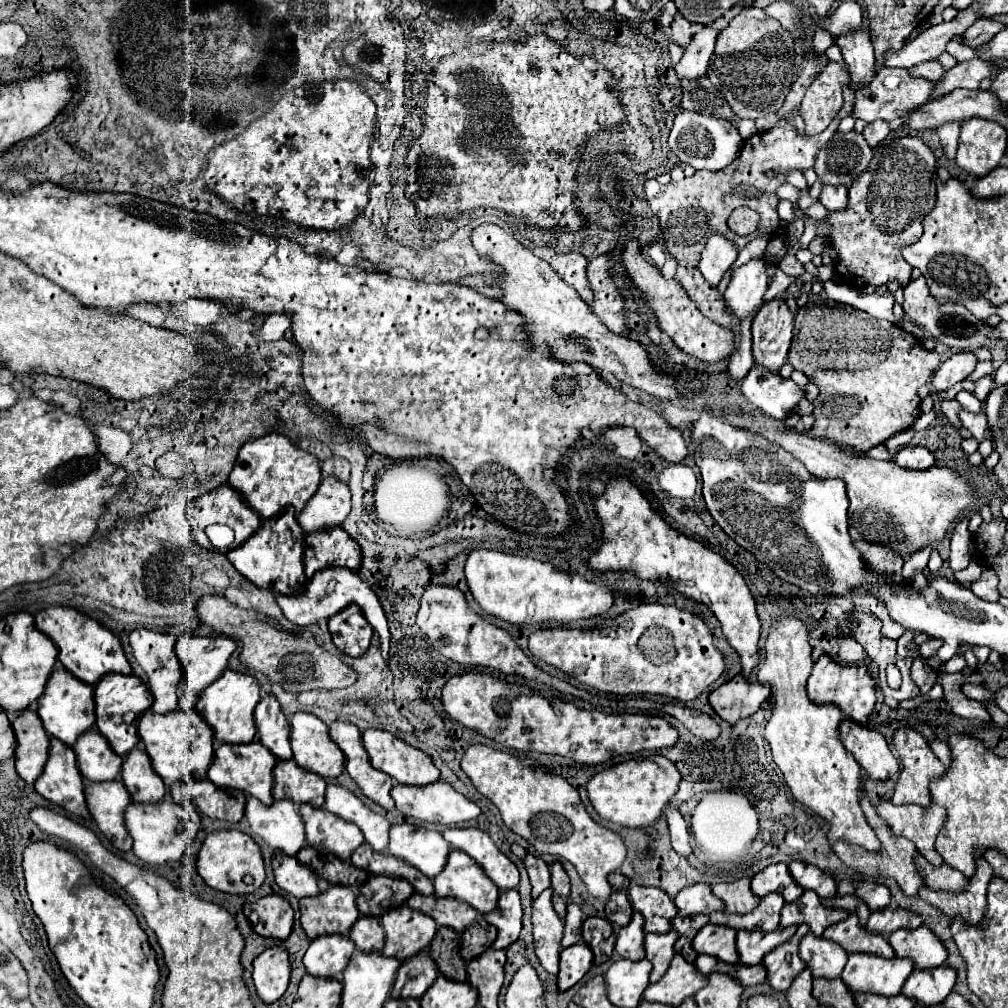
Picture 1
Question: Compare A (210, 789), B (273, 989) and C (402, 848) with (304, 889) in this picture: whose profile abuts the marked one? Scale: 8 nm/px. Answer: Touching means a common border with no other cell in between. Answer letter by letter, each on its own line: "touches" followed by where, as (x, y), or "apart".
A: apart
B: apart
C: apart

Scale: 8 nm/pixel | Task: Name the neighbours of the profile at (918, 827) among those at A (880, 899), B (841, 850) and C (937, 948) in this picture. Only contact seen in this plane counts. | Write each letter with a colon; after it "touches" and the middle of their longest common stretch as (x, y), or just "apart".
A: apart
B: touches (893, 831)
C: apart

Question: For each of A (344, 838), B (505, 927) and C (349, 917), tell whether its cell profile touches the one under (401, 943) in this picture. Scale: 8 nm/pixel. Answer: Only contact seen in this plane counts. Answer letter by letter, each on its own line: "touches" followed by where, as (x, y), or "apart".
A: apart
B: apart
C: apart

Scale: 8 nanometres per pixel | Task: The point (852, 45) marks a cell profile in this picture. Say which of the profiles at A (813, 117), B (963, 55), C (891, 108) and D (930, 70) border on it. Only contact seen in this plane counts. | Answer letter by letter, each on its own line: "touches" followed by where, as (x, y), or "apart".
A: touches (849, 76)
B: apart
C: touches (868, 84)
D: apart

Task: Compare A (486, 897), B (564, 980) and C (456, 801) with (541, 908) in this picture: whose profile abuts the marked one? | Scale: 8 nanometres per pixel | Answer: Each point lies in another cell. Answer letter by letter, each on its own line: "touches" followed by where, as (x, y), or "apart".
A: apart
B: touches (559, 961)
C: apart

